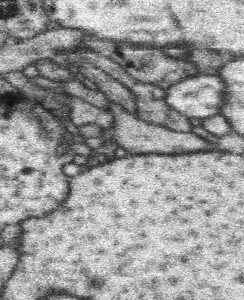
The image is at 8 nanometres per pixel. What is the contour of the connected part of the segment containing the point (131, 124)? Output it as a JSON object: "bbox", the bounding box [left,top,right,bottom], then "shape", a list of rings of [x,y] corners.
{"bbox":[108,105,213,154],"shape":[[[115,105],[111,111],[115,122],[111,124],[108,130],[112,133],[113,140],[118,144],[118,147],[125,147],[128,154],[135,154],[135,152],[187,154],[187,152],[203,152],[203,150],[211,150],[213,148],[213,143],[204,140],[191,131],[177,132],[165,127],[165,125],[149,123],[139,119],[134,113],[127,112],[121,105]]]}

